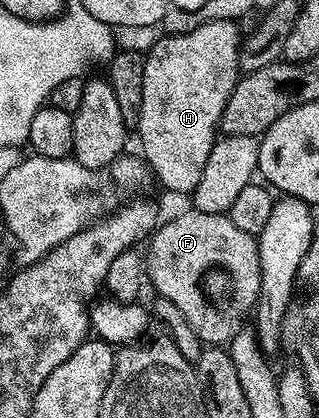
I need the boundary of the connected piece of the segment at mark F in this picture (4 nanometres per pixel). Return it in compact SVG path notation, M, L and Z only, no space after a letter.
M194 208L165 222L150 235L145 249L145 274L150 285L155 285L154 293L181 308L204 344L230 343L259 303L261 264L256 235L241 232L226 214L205 214Z

